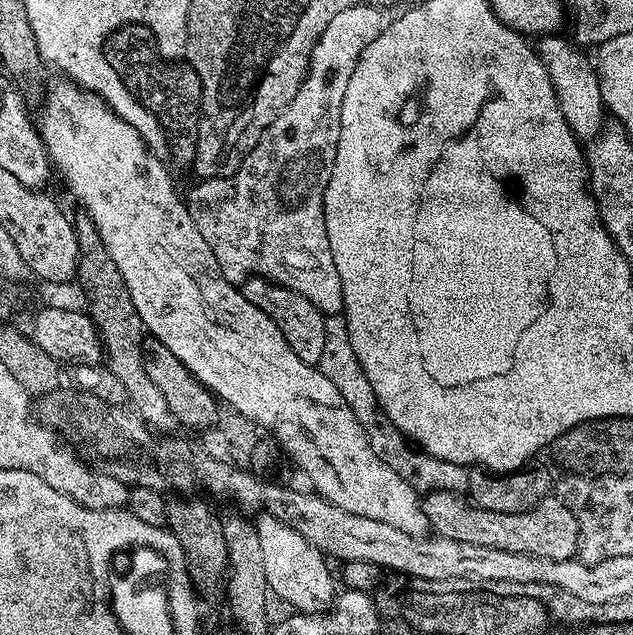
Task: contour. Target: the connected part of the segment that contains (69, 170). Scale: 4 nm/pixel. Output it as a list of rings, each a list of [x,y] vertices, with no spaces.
[[[83,90],[71,91],[49,94],[48,112],[41,114],[40,122],[38,120],[38,131],[51,160],[51,167],[57,173],[60,171],[61,178],[68,183],[69,190],[76,195],[77,202],[84,207],[81,209],[94,222],[110,258],[114,258],[114,266],[118,266],[122,280],[126,282],[126,286],[130,290],[130,298],[138,310],[138,318],[142,318],[145,333],[158,338],[158,342],[162,342],[162,346],[168,347],[178,357],[178,362],[182,362],[182,366],[186,366],[186,370],[190,370],[194,374],[194,378],[198,378],[198,382],[205,384],[218,400],[227,407],[229,404],[238,415],[245,416],[246,419],[253,420],[258,427],[264,428],[260,430],[275,436],[284,447],[284,453],[288,455],[289,461],[295,467],[297,464],[308,475],[308,480],[312,483],[309,485],[321,496],[326,497],[331,504],[350,514],[358,514],[362,518],[374,518],[378,522],[386,522],[386,526],[394,526],[394,530],[402,530],[402,534],[429,535],[430,529],[424,513],[421,493],[412,488],[410,482],[406,482],[398,474],[394,474],[394,470],[390,470],[390,466],[386,466],[376,457],[368,441],[366,430],[358,422],[354,410],[350,410],[350,406],[346,406],[346,398],[342,398],[342,394],[338,394],[334,382],[330,382],[330,378],[326,378],[326,374],[322,374],[319,367],[302,362],[302,358],[298,358],[298,354],[294,354],[294,350],[290,350],[290,342],[286,342],[282,330],[278,330],[278,326],[274,326],[270,317],[262,310],[258,310],[258,306],[254,306],[254,302],[246,299],[243,291],[237,285],[231,284],[222,274],[222,270],[218,266],[218,258],[214,258],[214,250],[210,250],[210,246],[206,246],[206,238],[202,238],[198,226],[194,226],[194,218],[190,218],[187,203],[182,196],[176,193],[176,188],[172,185],[172,180],[168,177],[163,162],[160,161],[161,157],[149,150],[148,143],[138,134],[138,130],[134,130],[134,126],[130,126],[125,120],[113,114],[111,108],[99,96],[93,96],[91,92]]]

